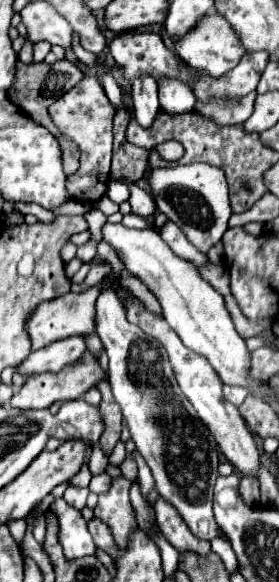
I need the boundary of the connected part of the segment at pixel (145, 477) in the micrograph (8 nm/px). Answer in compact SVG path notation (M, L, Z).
M134 451L132 453L132 457L134 457L134 461L138 463L138 479L140 479L140 487L142 487L142 495L146 497L152 489L154 489L154 481L152 481L152 473L150 473L150 469L148 469L148 465L146 465L146 461L144 459L140 459L140 455L138 455L138 451Z

